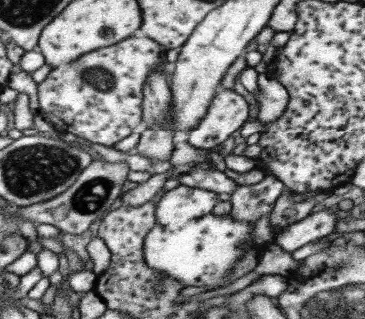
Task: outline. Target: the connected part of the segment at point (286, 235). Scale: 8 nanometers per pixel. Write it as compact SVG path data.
M327 209L311 212L304 219L291 223L279 231L275 235L273 243L278 240L285 247L285 251L291 255L295 249L332 233L337 220L337 215Z

